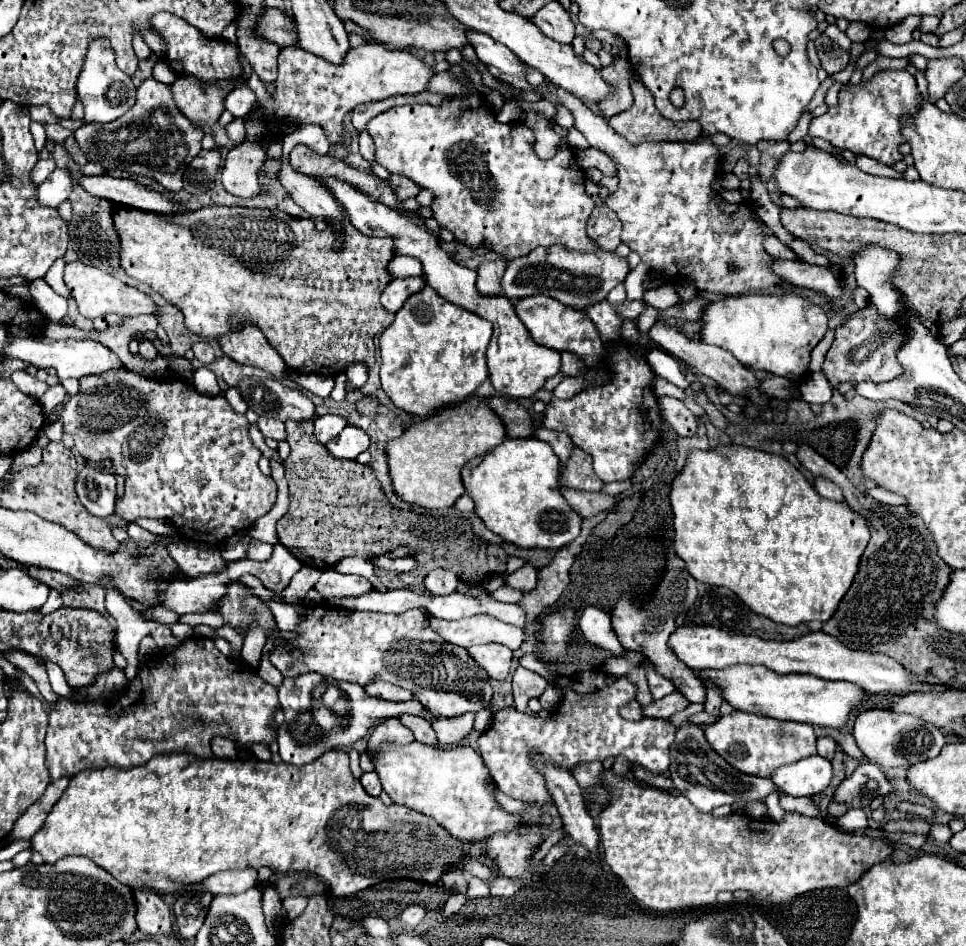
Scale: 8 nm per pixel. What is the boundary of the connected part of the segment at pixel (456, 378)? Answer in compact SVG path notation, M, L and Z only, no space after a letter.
M425 286L407 300L407 304L395 314L393 324L381 334L381 386L385 394L399 410L413 416L429 416L445 404L469 398L489 374L485 350L491 334L493 326L487 320L447 302L431 286Z

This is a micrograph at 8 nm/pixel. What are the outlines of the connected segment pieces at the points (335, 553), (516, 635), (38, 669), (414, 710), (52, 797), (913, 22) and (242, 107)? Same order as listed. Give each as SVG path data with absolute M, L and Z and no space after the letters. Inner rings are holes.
M287 420L285 428L287 428L287 442L291 446L291 454L283 464L285 464L285 478L289 482L291 506L287 514L277 522L277 536L279 536L279 542L285 548L289 548L291 554L297 556L303 564L319 568L319 570L327 570L349 556L371 560L373 556L393 552L397 546L407 546L411 548L409 556L417 560L417 568L411 572L399 574L399 580L405 586L419 586L425 580L427 572L431 572L433 568L453 570L457 578L463 580L465 584L471 584L471 582L483 584L491 576L505 572L505 560L491 556L487 552L485 540L473 532L469 520L475 514L465 514L455 508L451 508L445 516L417 514L417 512L413 514L411 510L399 510L391 506L391 502L383 494L383 488L379 486L379 480L375 478L369 466L363 466L355 460L335 460L331 456L327 448L315 440L311 422Z
M431 616L431 626L437 634L441 634L447 642L471 648L473 644L489 644L499 642L517 650L525 642L525 632L519 626L505 624L493 616L469 616L461 620L439 620Z
M19 650L7 652L5 658L7 658L11 664L15 664L17 668L21 668L23 672L27 672L27 674L35 680L35 684L39 686L39 692L41 692L41 696L43 696L43 700L45 700L47 704L55 704L55 700L57 700L59 696L55 696L55 692L53 692L51 686L49 686L47 670L45 670L45 664L43 664L43 662L39 662L35 656L25 654L25 652L19 652Z
M307 672L303 676L295 676L295 678L283 678L277 692L279 692L279 702L283 706L283 712L285 712L285 722L277 732L279 756L283 762L295 764L295 766L303 766L303 764L319 758L323 752L333 750L341 744L357 742L381 718L403 716L403 714L421 714L421 712L425 716L433 718L433 714L427 712L419 700L387 702L381 698L371 698L371 696L365 696L365 690L357 684L335 682L331 678L317 676L315 672ZM327 686L337 686L343 692L343 700L347 702L345 714L337 714L335 710L331 710L323 704L323 694L325 694Z
M63 778L63 780L55 780L49 784L49 788L45 790L45 794L31 806L27 808L27 812L15 822L15 828L11 832L11 840L21 840L21 838L31 838L39 828L41 824L45 824L45 818L47 818L47 812L51 812L51 808L57 804L57 800L61 798L61 794L65 792L69 780Z
M909 16L907 20L903 20L903 22L899 22L899 24L891 26L891 28L887 28L887 30L885 30L885 38L887 38L889 42L895 42L895 44L911 42L911 40L913 40L911 34L913 34L913 30L917 28L919 20L921 20L919 16Z
M247 84L237 86L225 98L225 110L229 110L235 118L245 118L255 108L255 104L257 104L257 96Z

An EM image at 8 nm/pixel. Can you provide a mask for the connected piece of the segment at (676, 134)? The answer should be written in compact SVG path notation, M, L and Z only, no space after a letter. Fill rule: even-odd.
M631 76L631 92L635 96L635 102L629 110L609 118L611 128L623 136L627 142L631 144L643 144L643 142L691 142L691 140L699 140L701 138L701 128L699 122L673 122L667 120L665 116L661 116L661 112L655 108L655 100L651 98L651 92L647 92L647 88L643 88L643 82L639 80L639 76Z

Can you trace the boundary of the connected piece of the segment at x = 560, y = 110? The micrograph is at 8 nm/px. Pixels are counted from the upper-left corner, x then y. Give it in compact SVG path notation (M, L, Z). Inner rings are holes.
M557 106L557 114L555 114L555 120L559 120L559 126L563 128L571 128L575 124L575 118L573 114L565 108L565 106Z

